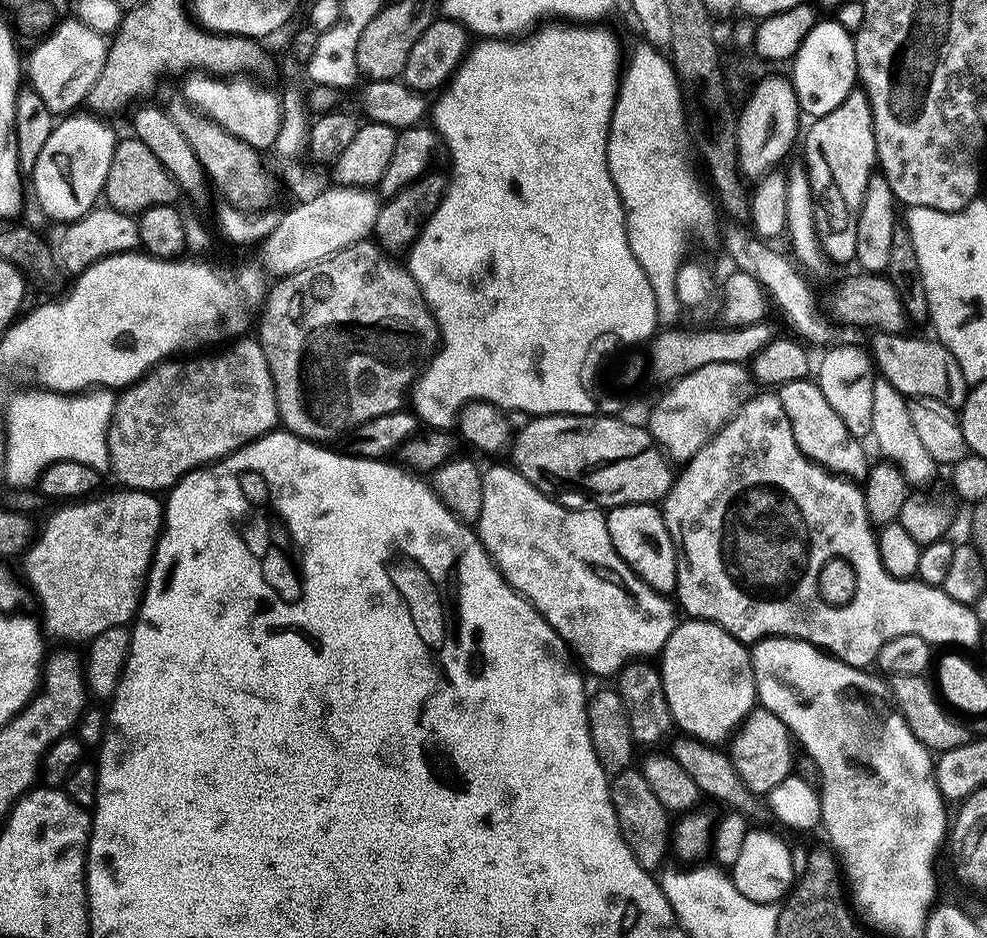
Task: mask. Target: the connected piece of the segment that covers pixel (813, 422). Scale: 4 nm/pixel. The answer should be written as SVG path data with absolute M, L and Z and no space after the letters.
M811 379L790 382L785 388L779 389L778 395L782 406L786 406L786 418L790 418L790 426L794 426L794 438L808 460L827 468L835 476L843 476L853 482L867 481L870 463L864 444L852 436L846 422L830 406L816 382Z

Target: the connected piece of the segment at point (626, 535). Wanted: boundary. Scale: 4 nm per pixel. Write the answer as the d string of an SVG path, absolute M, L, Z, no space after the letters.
M635 504L613 508L607 513L610 538L614 542L614 550L654 590L665 594L676 591L678 582L678 558L676 547L670 538L670 530L664 521L664 513L654 504Z

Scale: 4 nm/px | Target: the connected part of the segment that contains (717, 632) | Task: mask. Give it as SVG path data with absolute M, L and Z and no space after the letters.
M695 618L677 623L670 642L666 642L658 667L675 727L679 731L681 728L685 737L702 744L727 745L740 731L740 725L758 707L751 651L722 630L722 626Z

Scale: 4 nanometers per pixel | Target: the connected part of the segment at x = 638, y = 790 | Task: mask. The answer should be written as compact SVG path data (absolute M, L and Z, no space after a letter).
M633 770L618 774L611 781L611 786L612 805L626 846L630 846L634 858L638 858L638 866L642 866L647 872L659 873L665 867L663 864L667 862L668 856L670 860L674 831L673 817L666 806L662 806L657 794L654 794L653 787L647 782L643 771Z

